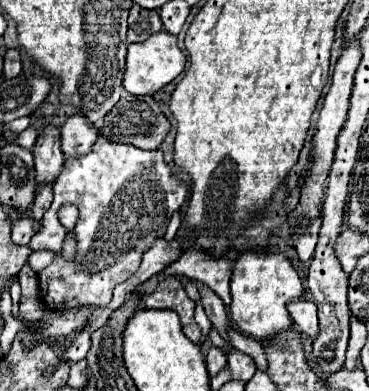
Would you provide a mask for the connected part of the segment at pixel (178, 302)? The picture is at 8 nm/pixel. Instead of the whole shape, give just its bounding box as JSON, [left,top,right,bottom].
[145,276,201,344]

